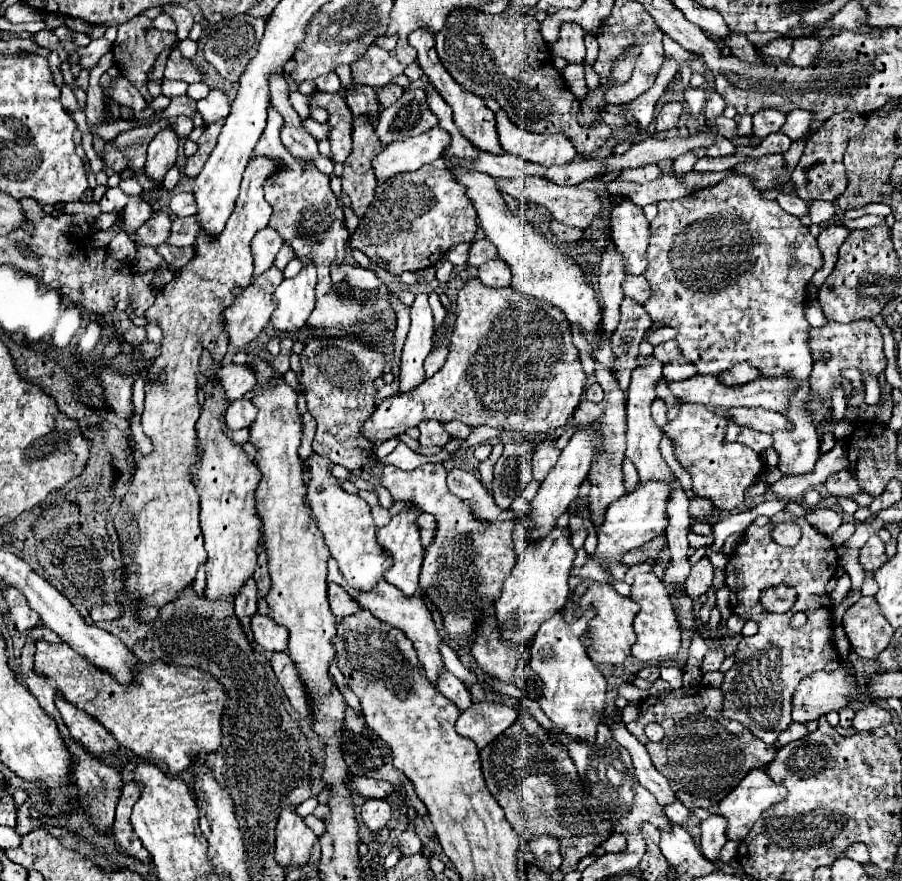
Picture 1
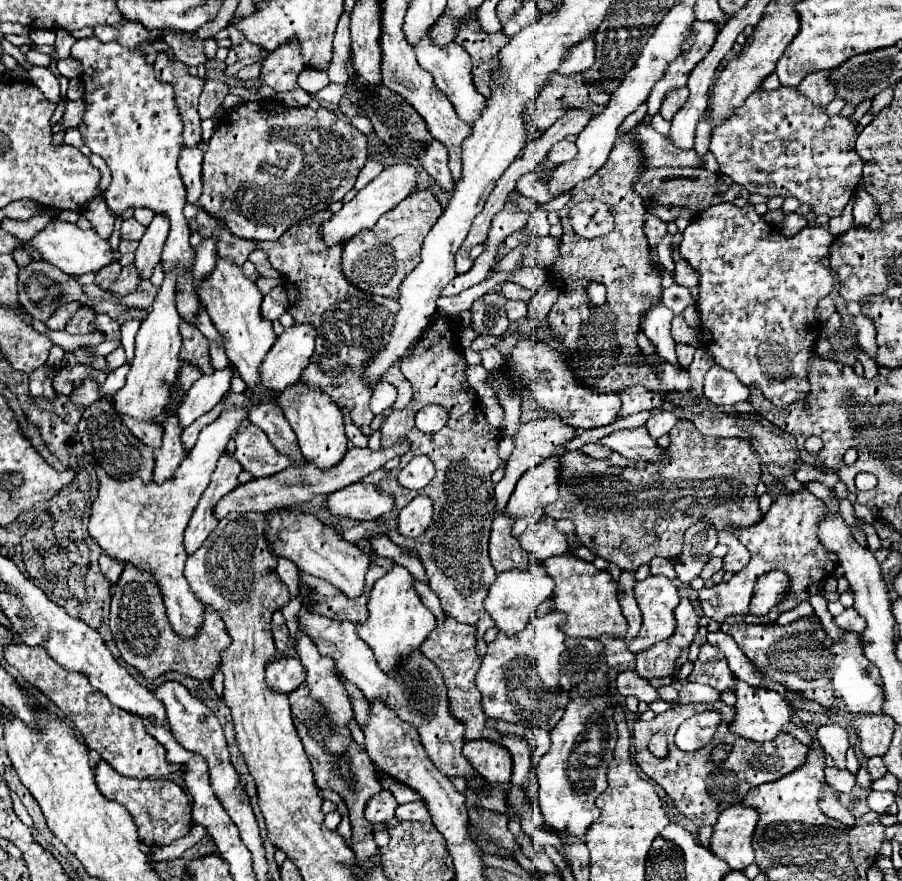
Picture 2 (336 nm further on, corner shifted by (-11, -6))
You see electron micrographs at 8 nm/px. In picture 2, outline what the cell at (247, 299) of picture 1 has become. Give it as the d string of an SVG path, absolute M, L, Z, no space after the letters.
M227 365L223 369L215 369L211 375L199 377L179 405L179 413L177 413L179 423L183 427L187 427L197 417L207 413L229 391L233 373L235 373L235 369L231 365Z

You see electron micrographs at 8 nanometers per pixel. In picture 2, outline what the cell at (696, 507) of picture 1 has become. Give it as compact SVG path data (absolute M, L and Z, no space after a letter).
M679 419L677 425L671 429L671 445L667 461L659 467L647 465L645 471L629 471L617 469L607 461L593 459L581 451L567 451L561 449L561 495L555 503L545 507L545 515L553 519L571 519L575 523L577 543L591 549L595 557L603 557L609 563L615 563L621 569L635 571L641 565L647 565L653 557L673 559L683 549L683 533L701 519L715 523L719 531L719 541L729 547L727 555L723 557L723 569L737 573L749 561L749 551L739 543L739 527L751 527L759 523L761 511L759 501L755 499L755 487L761 479L761 465L751 451L747 439L739 437L705 437L689 419Z

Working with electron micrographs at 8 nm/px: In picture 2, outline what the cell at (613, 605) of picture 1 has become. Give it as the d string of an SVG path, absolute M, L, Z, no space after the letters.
M555 555L543 561L545 571L553 577L555 589L555 611L567 615L561 629L567 637L593 637L599 639L601 635L625 635L627 633L627 619L621 613L617 601L617 583L611 579L607 571L597 569L593 563L585 563L575 555Z

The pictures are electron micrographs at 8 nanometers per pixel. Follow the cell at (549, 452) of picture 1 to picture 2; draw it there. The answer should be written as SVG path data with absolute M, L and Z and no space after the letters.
M559 455L545 459L539 467L531 467L521 475L505 511L519 519L545 507L559 497Z

